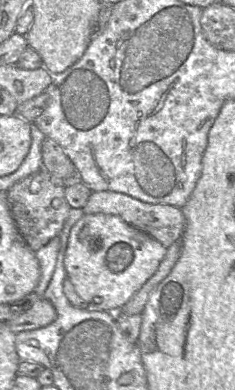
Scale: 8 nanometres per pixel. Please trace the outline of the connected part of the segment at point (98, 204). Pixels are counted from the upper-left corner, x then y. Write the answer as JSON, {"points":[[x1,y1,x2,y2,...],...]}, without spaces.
{"points":[[92,192,82,210,85,215,103,213,119,216,126,223,148,234,166,248,169,248,175,242,180,242,185,228,185,218,182,209,168,204,142,202,127,194,119,192]]}

